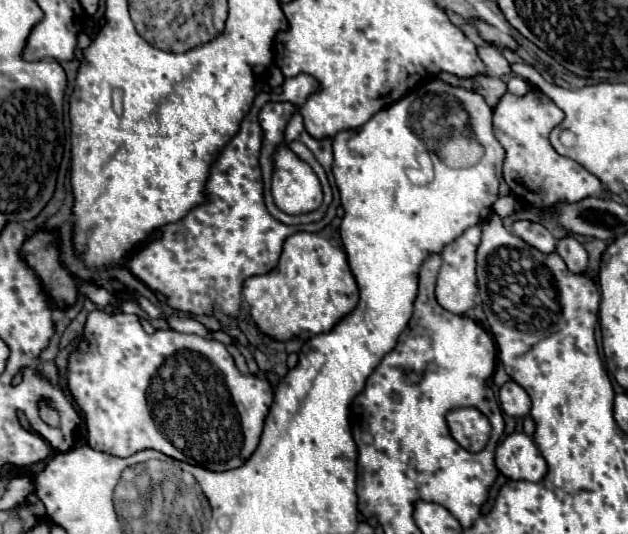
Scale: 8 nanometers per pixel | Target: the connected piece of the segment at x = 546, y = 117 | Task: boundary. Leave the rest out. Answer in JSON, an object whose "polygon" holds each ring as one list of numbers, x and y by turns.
{"polygon":[[506,91,494,107,494,135,506,151,504,181,516,199,542,215,554,215,560,203,576,203,584,197,606,197,606,187,596,175,552,149,550,131,560,125,562,119,564,111,550,97,534,91,524,97]]}

